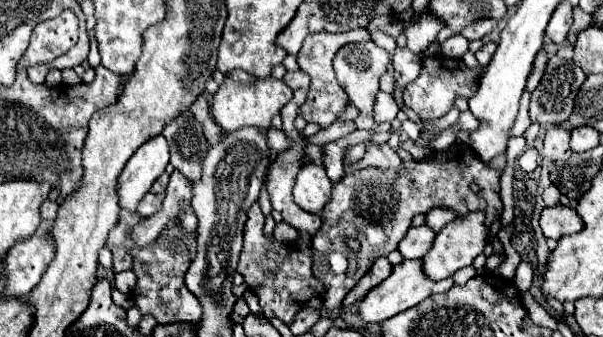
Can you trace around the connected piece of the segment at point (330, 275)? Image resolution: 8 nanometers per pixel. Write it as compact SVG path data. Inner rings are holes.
M471 148L467 150L447 150L438 152L437 161L425 159L425 161L411 161L405 163L403 173L395 171L381 171L375 167L367 167L361 171L353 171L345 175L331 193L329 205L323 209L323 225L321 229L313 235L313 273L315 277L323 283L325 291L321 295L321 305L327 311L333 311L341 305L343 297L355 287L355 283L369 271L375 259L385 257L387 253L395 251L399 241L405 237L407 229L411 227L411 219L419 213L427 213L435 207L445 207L453 209L459 217L479 211L481 205L489 205L489 211L485 213L487 223L491 225L495 217L501 215L503 203L501 203L500 174L484 164ZM471 183L475 183L480 188L480 193L473 193ZM345 239L357 239L361 243L359 253L353 253L347 245ZM339 251L347 257L349 269L343 275L335 275L327 263L327 255Z

